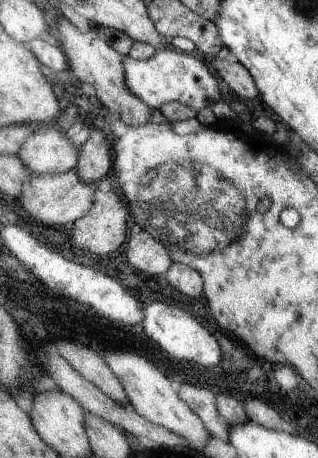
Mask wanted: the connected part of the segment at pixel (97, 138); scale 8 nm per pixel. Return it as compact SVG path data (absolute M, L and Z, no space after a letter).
M96 129L81 145L75 170L85 182L105 181L113 161L113 145L102 129Z

